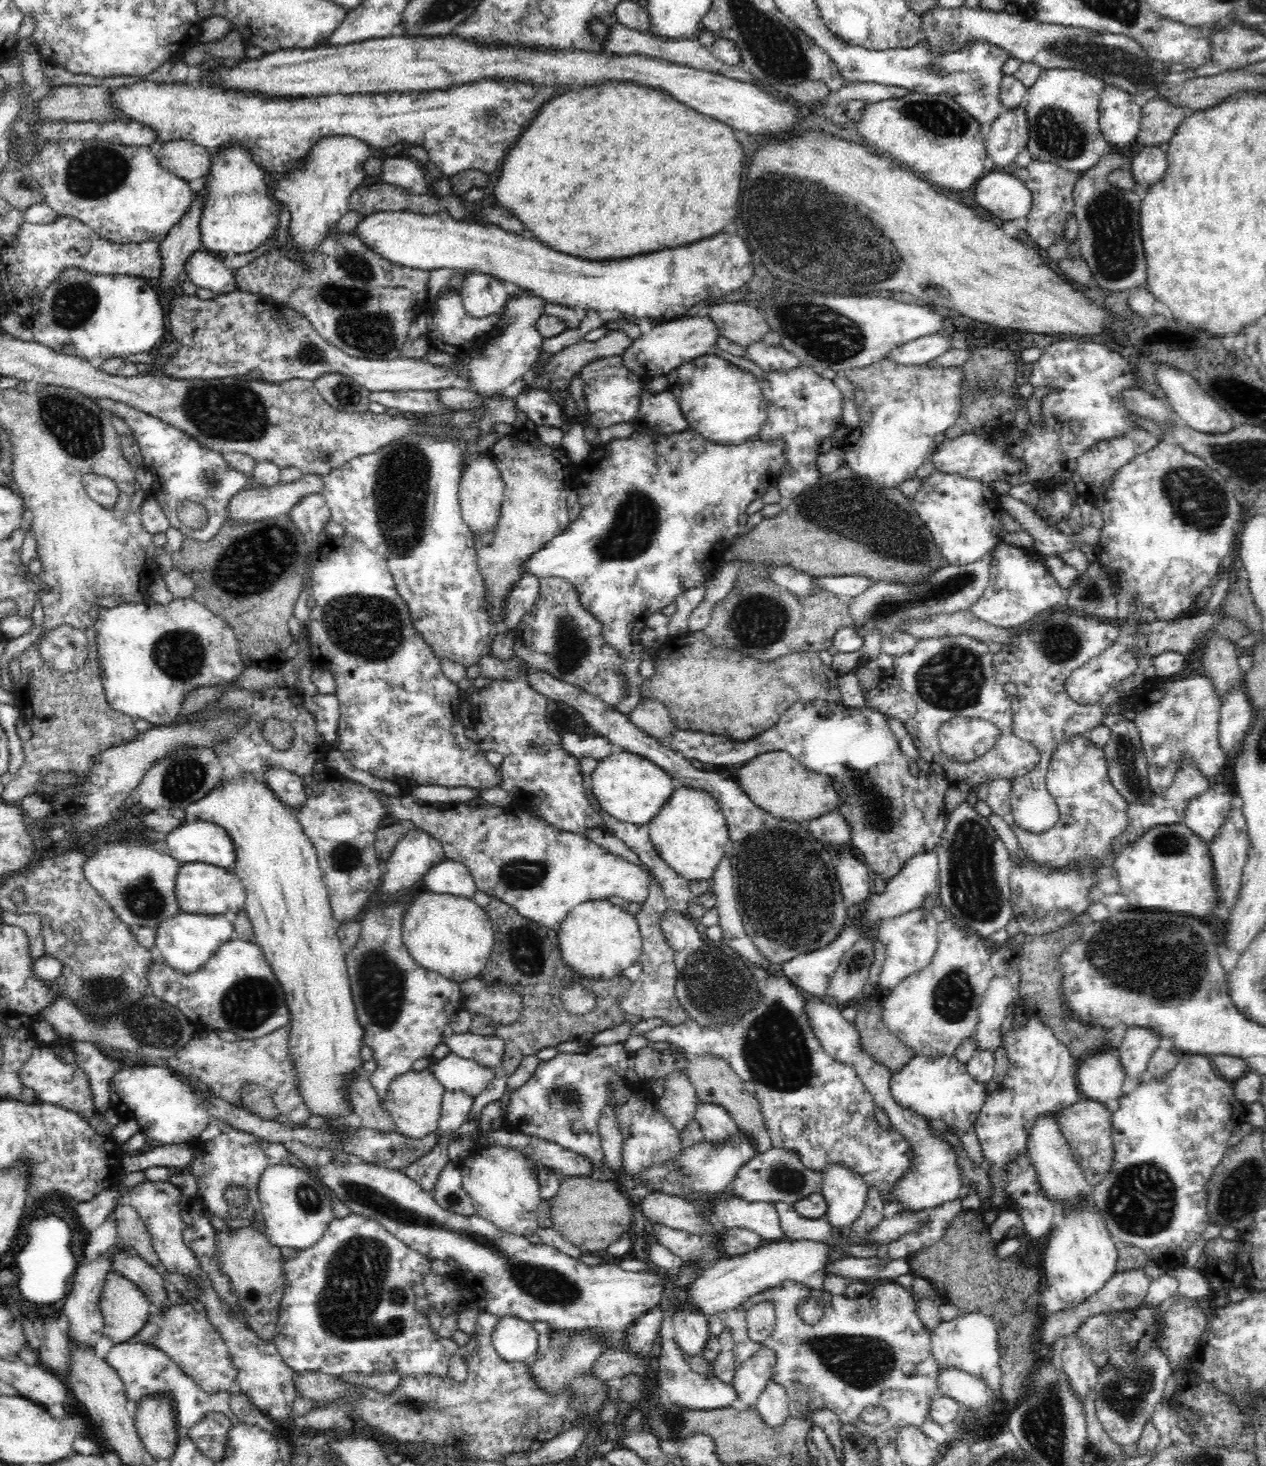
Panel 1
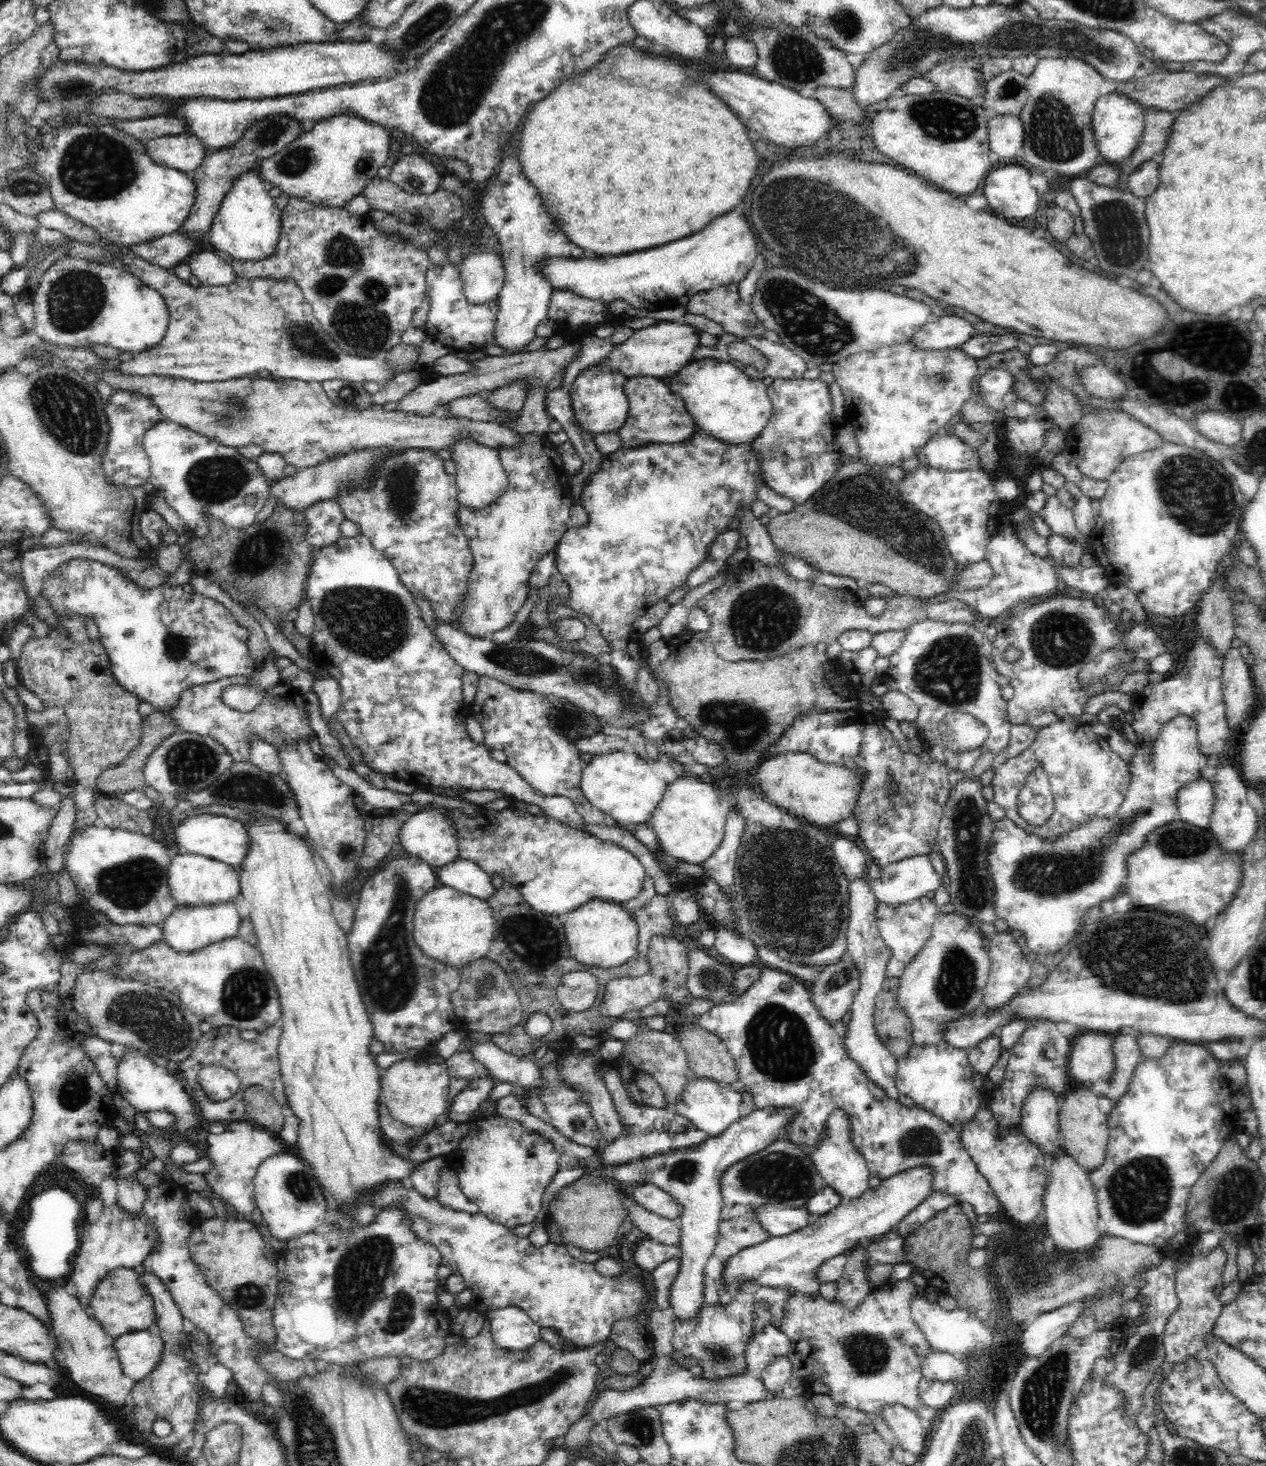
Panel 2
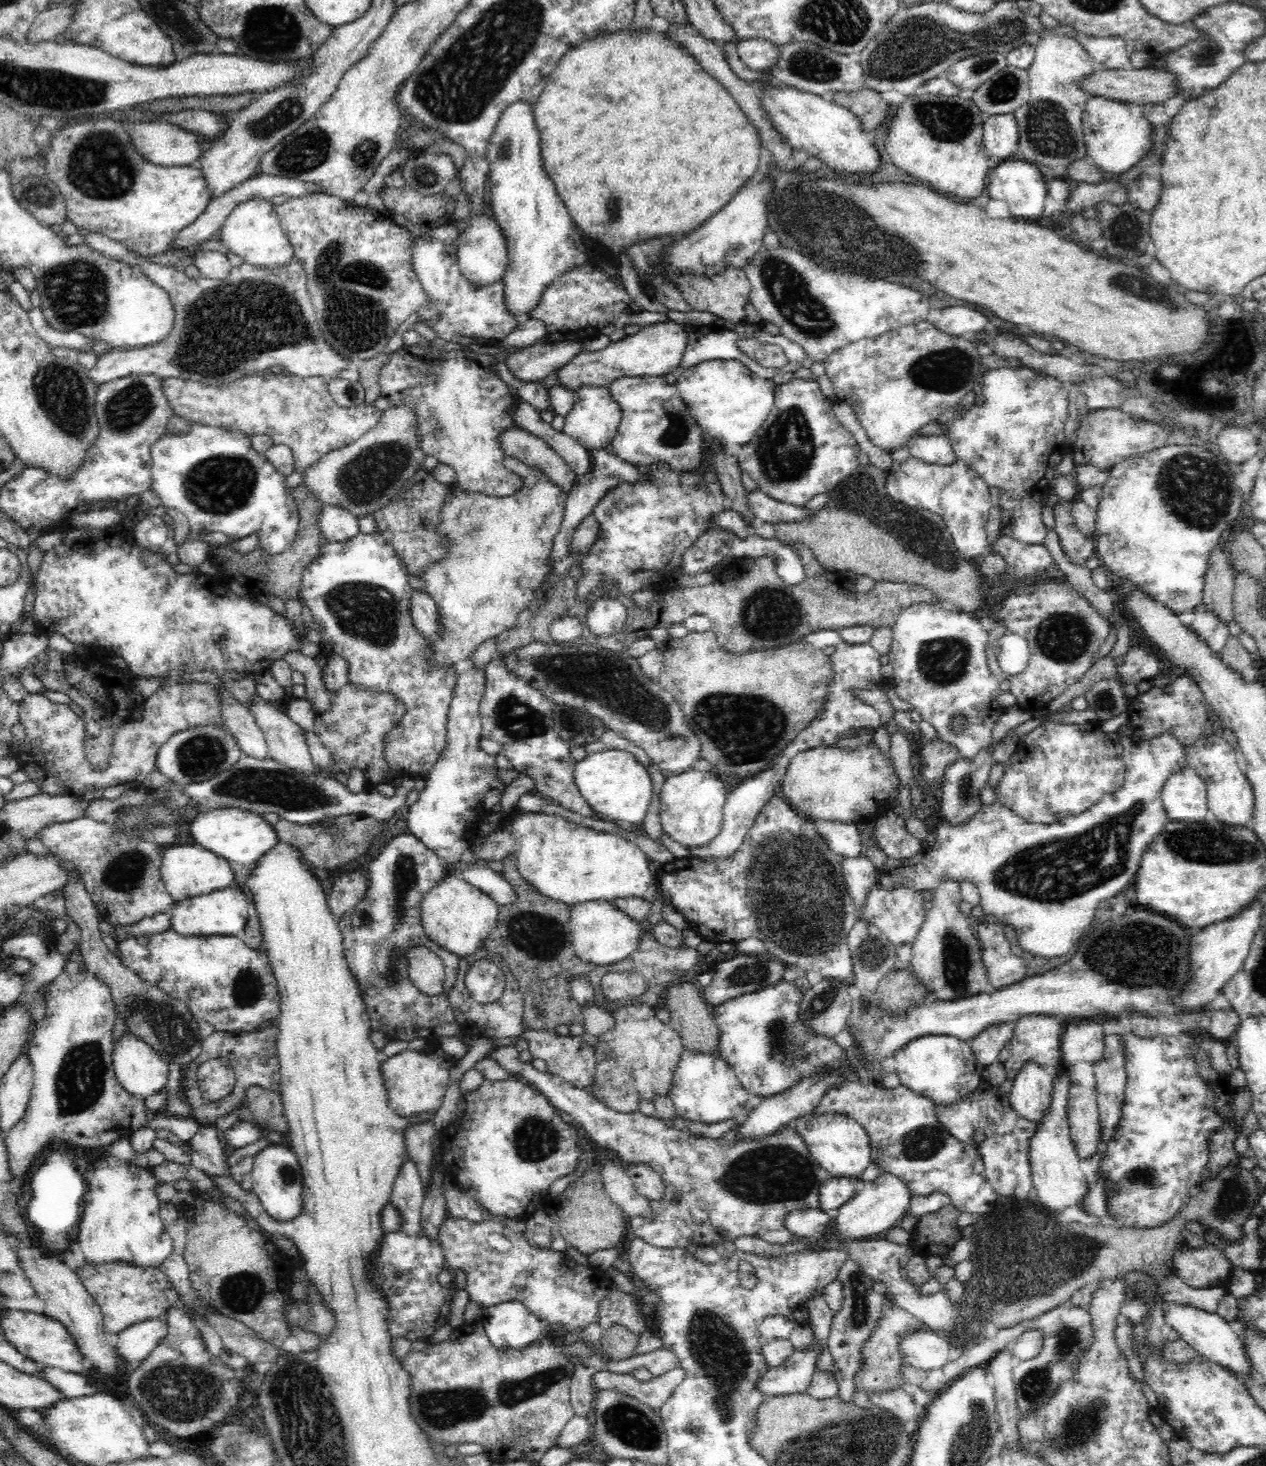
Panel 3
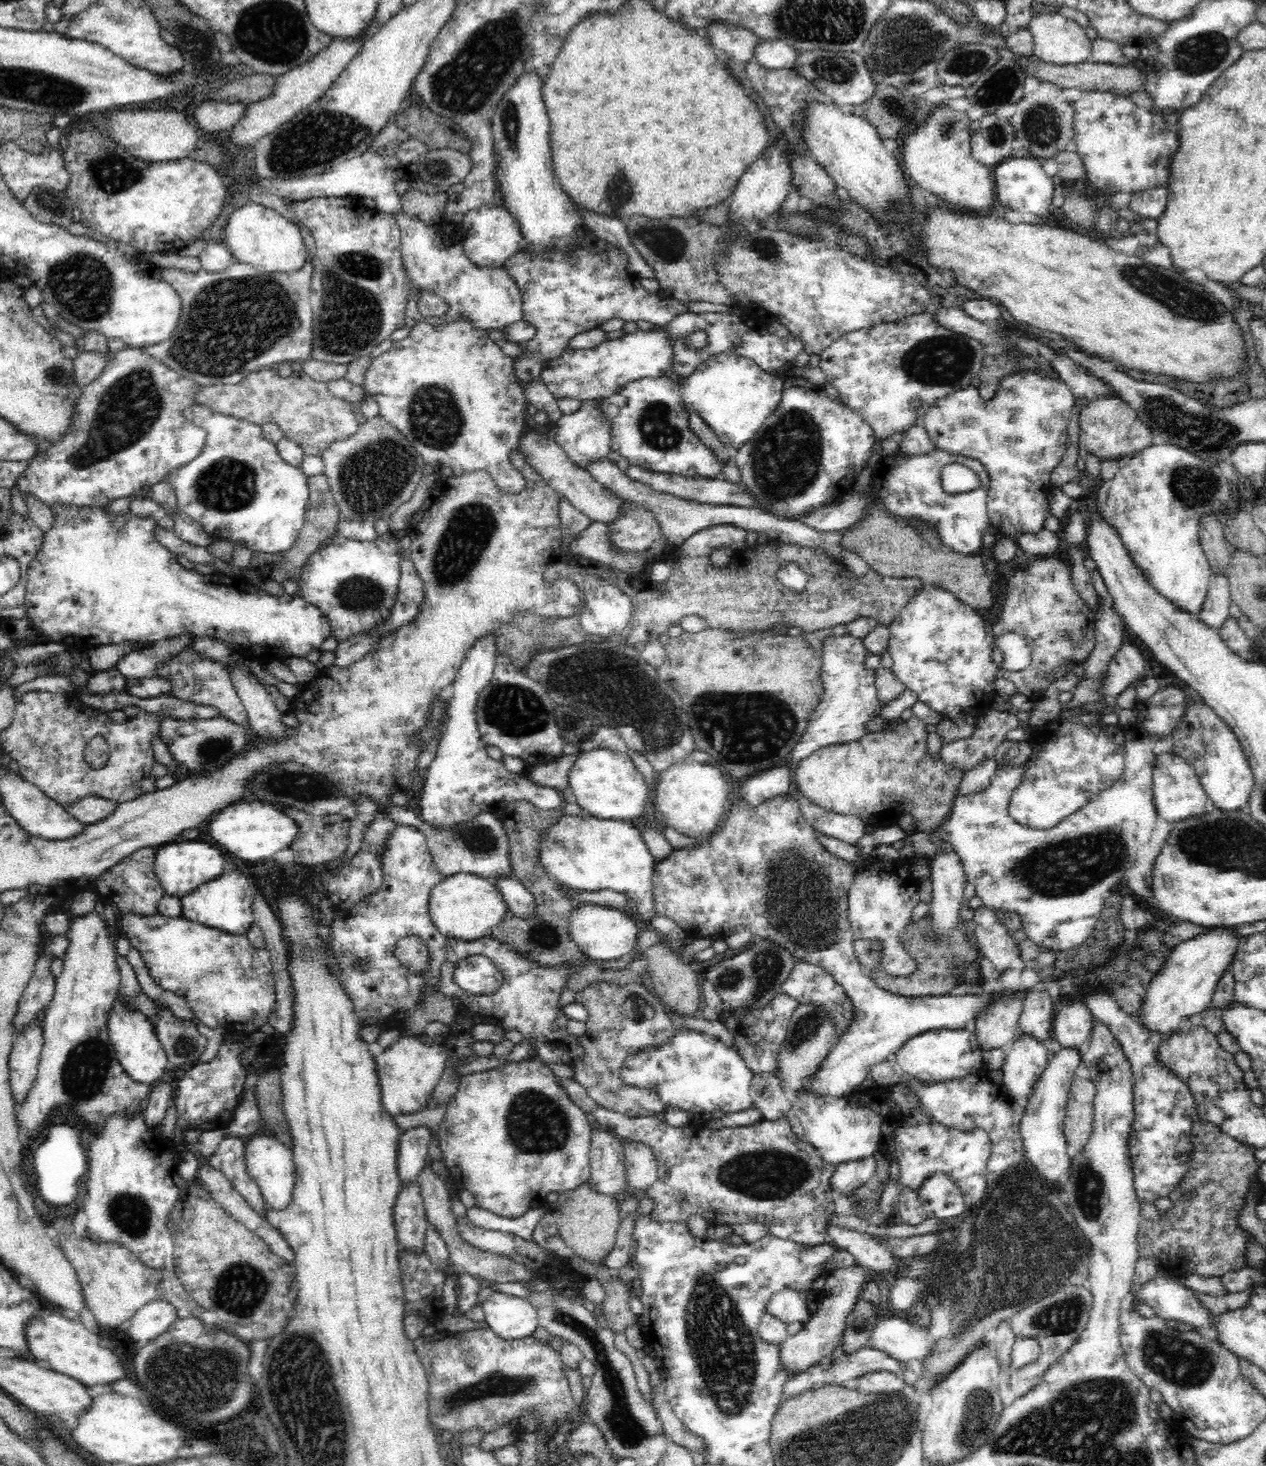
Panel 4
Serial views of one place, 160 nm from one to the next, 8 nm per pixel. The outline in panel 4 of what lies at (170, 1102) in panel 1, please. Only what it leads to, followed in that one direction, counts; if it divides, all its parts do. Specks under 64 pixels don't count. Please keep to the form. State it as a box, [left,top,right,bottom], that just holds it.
[108,1000,167,1086]

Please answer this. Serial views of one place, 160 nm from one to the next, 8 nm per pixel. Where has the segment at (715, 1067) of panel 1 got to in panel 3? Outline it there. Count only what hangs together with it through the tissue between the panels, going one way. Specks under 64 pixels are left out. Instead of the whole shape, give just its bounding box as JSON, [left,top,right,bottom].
[666,982,720,1055]

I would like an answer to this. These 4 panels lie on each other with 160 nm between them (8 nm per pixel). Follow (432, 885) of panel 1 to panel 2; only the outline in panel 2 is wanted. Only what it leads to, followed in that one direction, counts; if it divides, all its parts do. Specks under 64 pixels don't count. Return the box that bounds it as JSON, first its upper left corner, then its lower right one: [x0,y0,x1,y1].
[437,858,496,900]

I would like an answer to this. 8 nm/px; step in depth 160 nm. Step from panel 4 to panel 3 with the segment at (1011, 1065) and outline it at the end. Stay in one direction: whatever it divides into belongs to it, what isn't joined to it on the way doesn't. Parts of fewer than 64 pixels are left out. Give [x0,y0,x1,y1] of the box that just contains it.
[1005,1062,1056,1125]

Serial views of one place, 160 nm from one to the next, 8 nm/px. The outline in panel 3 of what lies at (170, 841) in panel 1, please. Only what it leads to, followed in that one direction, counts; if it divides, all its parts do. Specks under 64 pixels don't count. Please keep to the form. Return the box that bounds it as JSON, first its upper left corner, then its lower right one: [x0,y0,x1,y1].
[190,807,279,885]

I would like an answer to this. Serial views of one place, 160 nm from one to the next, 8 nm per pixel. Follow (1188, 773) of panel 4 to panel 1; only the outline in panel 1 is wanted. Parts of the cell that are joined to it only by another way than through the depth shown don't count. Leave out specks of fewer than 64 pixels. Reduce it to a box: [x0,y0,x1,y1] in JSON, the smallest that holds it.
[1183,788,1232,843]

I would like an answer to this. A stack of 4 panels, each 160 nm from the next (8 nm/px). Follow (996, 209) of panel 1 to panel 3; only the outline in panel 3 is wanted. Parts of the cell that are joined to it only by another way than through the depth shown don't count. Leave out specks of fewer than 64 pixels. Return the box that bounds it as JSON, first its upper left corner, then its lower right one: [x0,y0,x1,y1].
[987,158,1047,221]

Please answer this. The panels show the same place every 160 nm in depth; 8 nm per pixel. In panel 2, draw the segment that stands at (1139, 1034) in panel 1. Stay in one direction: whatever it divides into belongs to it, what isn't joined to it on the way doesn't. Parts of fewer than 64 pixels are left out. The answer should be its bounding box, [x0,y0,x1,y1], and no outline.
[1106,1032,1143,1106]

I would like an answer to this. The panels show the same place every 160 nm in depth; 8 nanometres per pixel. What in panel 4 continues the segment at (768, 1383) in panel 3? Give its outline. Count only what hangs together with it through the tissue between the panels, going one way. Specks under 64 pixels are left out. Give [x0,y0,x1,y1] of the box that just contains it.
[780,1262,874,1379]

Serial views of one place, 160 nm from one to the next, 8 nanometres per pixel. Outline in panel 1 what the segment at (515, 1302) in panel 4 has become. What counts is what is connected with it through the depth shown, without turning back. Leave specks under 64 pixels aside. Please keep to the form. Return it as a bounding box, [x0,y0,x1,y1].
[491,1315,538,1362]

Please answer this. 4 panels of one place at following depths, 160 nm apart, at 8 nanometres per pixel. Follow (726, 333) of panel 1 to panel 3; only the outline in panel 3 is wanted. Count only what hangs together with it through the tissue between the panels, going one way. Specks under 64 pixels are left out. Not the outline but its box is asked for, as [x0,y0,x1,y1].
[671,269,751,324]

